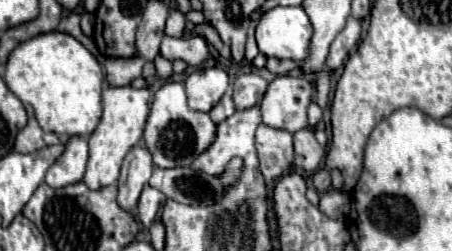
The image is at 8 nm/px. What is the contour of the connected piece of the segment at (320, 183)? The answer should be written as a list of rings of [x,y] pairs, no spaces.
[[[319,169],[313,177],[313,185],[317,187],[319,193],[325,193],[327,189],[331,189],[331,175],[327,169]]]

